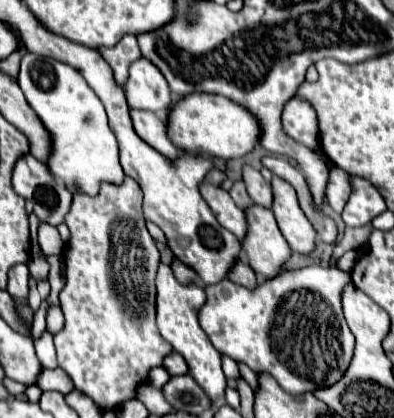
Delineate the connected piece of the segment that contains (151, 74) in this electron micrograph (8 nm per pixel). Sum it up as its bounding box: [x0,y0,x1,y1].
[125,56,171,114]

